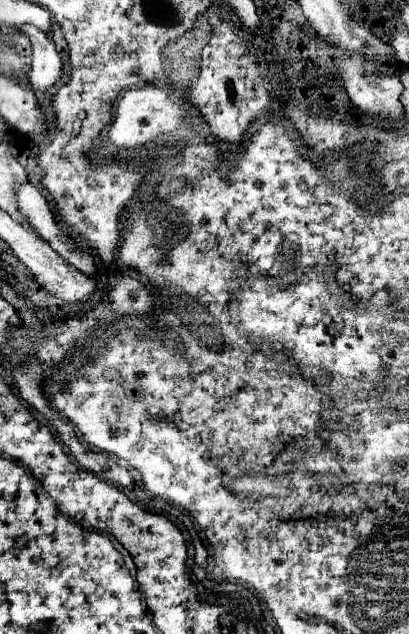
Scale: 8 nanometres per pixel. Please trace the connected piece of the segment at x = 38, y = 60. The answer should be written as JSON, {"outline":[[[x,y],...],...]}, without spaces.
{"outline":[[[29,24],[21,26],[19,30],[25,32],[33,44],[33,64],[31,64],[31,70],[27,72],[29,84],[35,90],[47,92],[61,80],[61,74],[63,74],[63,64],[55,50],[55,44],[45,36],[45,32]]]}

